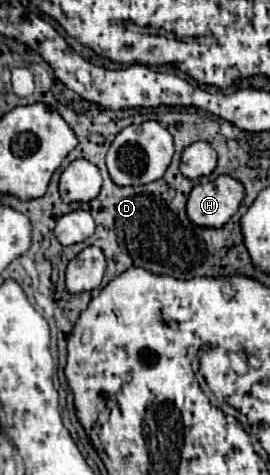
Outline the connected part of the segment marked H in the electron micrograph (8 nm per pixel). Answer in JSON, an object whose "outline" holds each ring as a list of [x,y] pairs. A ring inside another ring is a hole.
{"outline":[[[219,176],[213,182],[197,184],[187,200],[187,218],[195,226],[203,228],[219,228],[229,222],[243,200],[243,184],[229,178]]]}

